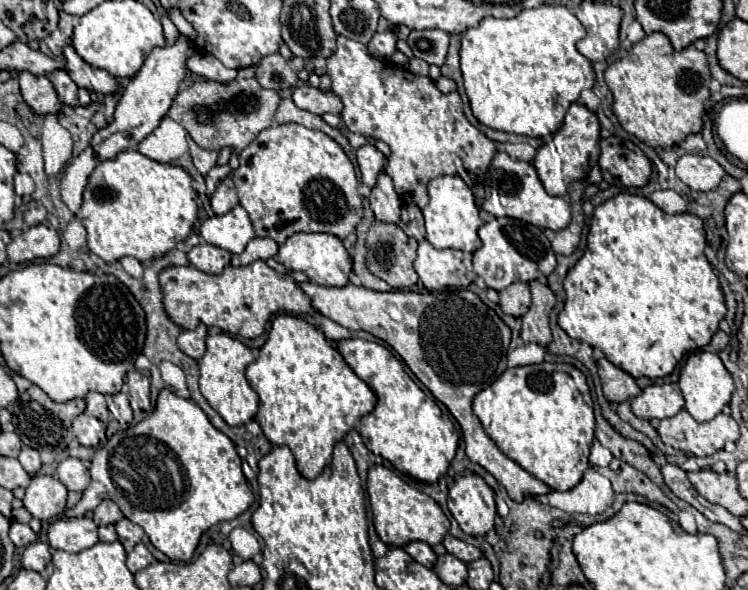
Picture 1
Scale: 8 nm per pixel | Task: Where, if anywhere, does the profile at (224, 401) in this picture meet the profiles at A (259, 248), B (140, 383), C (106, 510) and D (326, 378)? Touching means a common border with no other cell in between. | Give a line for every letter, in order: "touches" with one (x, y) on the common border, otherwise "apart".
A: apart
B: apart
C: apart
D: touches (251, 386)

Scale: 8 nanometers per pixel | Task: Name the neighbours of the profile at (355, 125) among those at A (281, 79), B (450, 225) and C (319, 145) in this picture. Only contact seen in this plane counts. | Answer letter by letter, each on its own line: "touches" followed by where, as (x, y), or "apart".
A: apart
B: touches (438, 177)
C: apart

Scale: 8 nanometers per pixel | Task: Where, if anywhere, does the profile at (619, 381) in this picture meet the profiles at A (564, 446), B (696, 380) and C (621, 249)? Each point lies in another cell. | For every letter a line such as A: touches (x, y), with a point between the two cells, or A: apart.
A: apart
B: apart
C: touches (620, 367)

